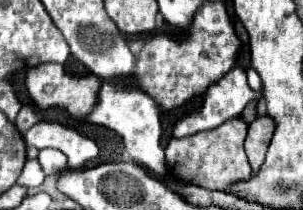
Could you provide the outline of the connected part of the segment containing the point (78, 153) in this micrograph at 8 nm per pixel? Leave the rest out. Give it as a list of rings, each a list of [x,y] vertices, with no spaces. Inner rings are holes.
[[[37,123],[27,131],[23,139],[27,145],[33,145],[37,149],[53,147],[63,151],[69,159],[69,167],[73,169],[85,167],[99,155],[99,147],[93,139],[79,135],[77,131],[63,127],[61,123]]]

